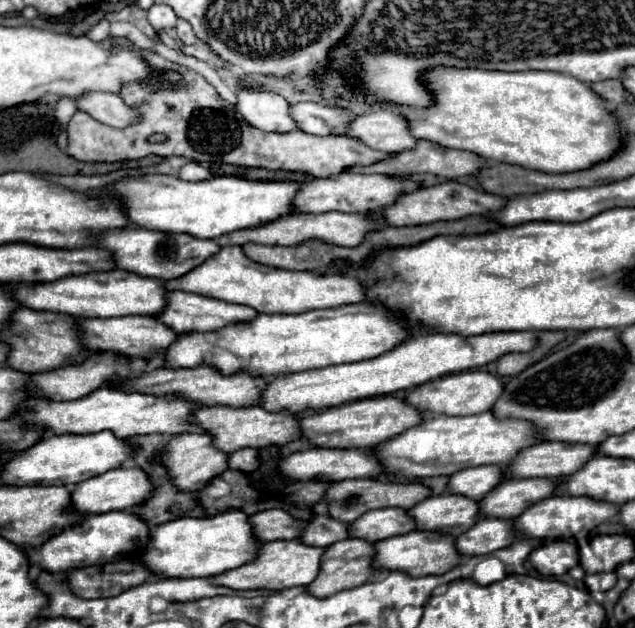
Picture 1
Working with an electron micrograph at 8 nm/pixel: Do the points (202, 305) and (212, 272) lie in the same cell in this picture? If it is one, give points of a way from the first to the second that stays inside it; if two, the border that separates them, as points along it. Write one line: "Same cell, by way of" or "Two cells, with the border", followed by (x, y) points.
Two cells, with the border (168, 291), (182, 290), (183, 292), (232, 302), (233, 304), (244, 304), (255, 308), (258, 313)

